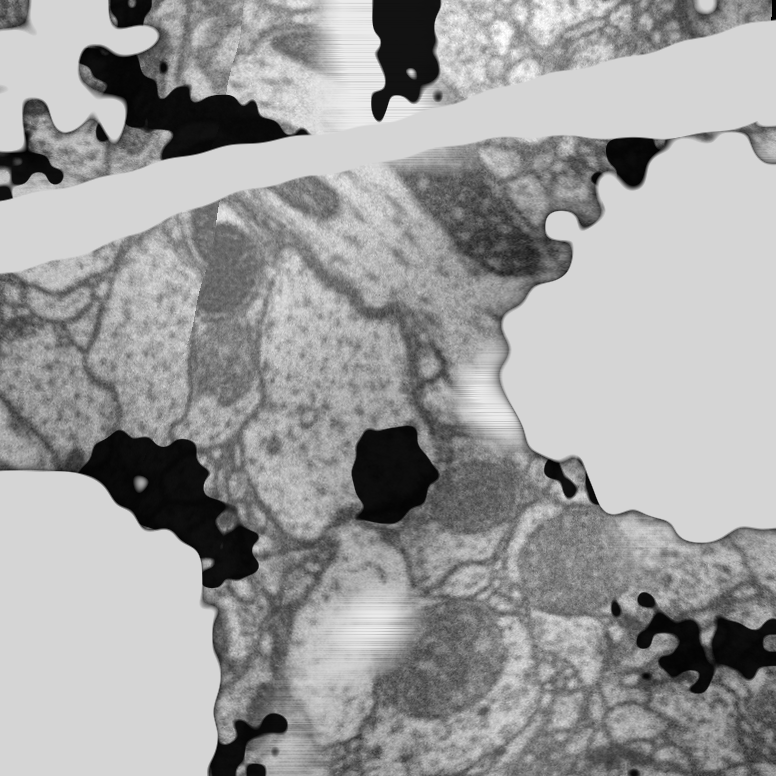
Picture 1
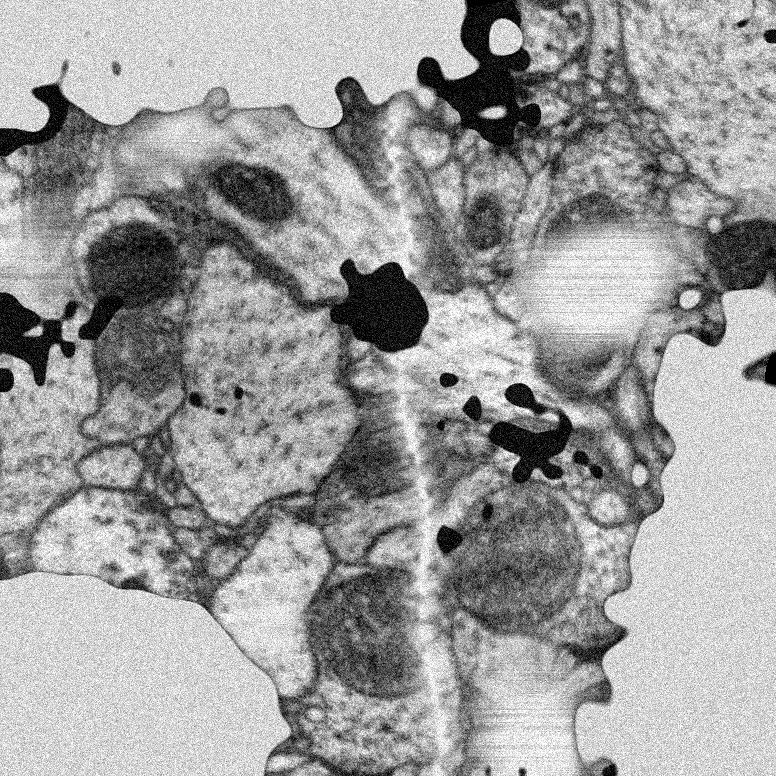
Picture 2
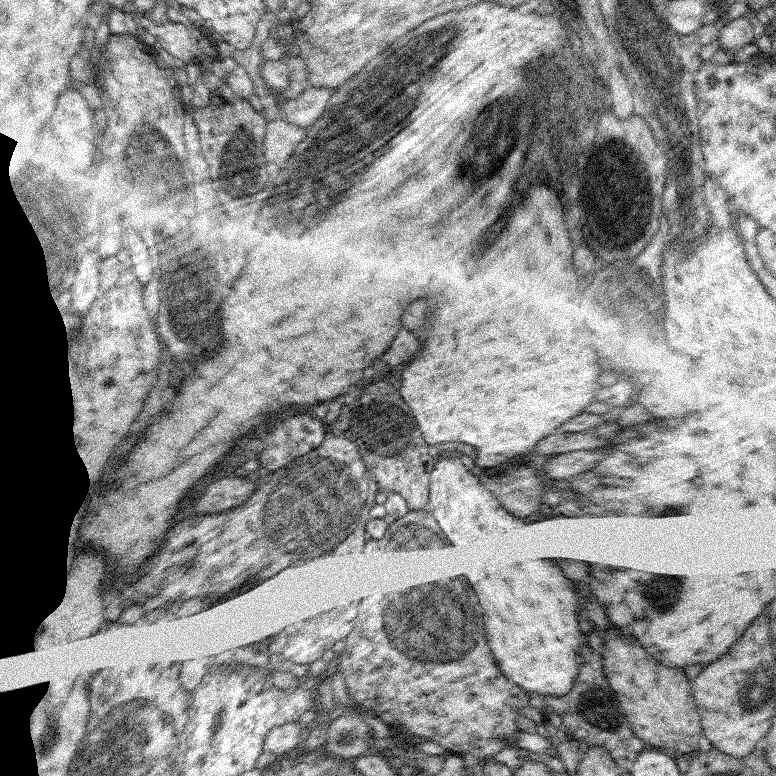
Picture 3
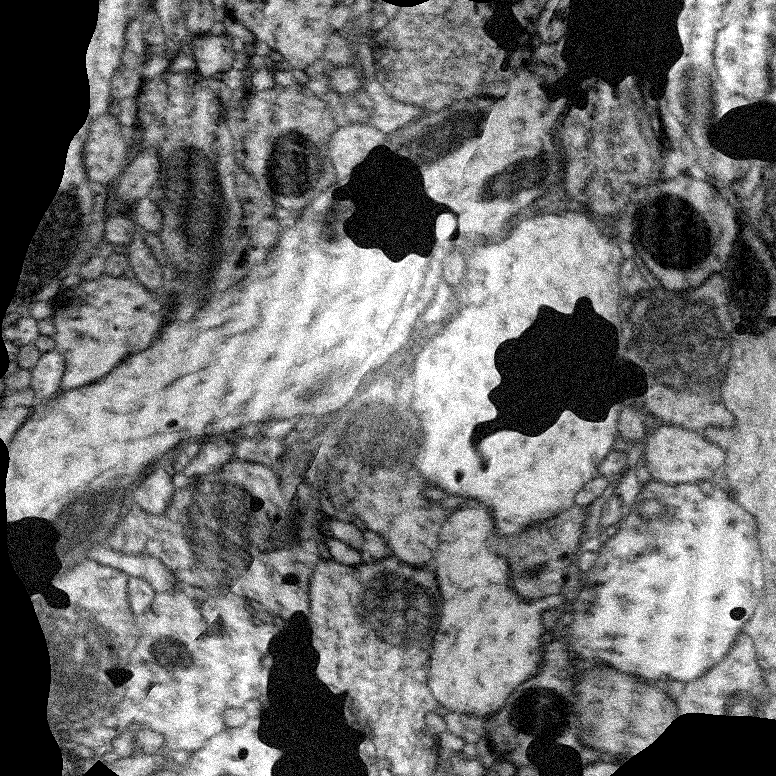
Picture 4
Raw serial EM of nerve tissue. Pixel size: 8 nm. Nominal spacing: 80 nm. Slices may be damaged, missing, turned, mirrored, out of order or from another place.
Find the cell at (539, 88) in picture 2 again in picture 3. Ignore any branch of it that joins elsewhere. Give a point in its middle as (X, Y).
(175, 40)

